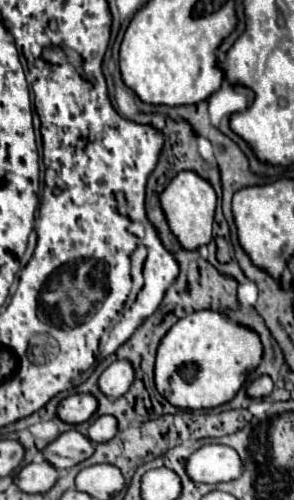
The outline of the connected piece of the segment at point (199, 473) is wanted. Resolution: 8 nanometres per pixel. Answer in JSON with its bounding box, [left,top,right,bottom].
[186,445,244,483]

